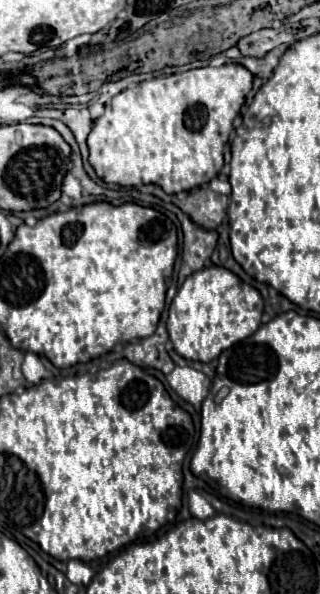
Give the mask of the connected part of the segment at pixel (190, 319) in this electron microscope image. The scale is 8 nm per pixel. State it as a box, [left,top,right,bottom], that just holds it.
[167,266,263,362]

